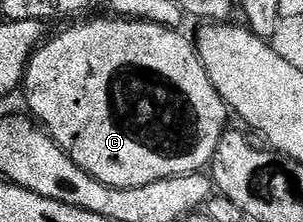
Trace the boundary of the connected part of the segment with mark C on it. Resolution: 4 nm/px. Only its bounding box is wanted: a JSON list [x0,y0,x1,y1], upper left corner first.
[24,16,228,189]

